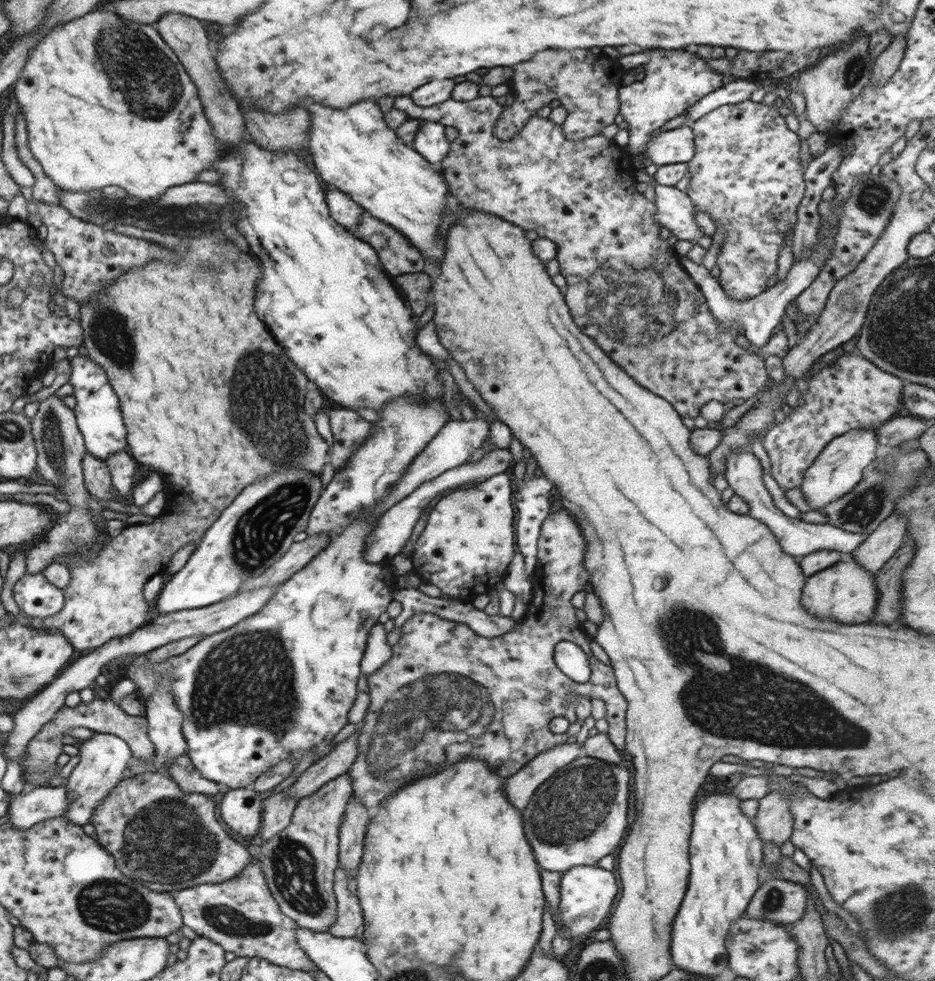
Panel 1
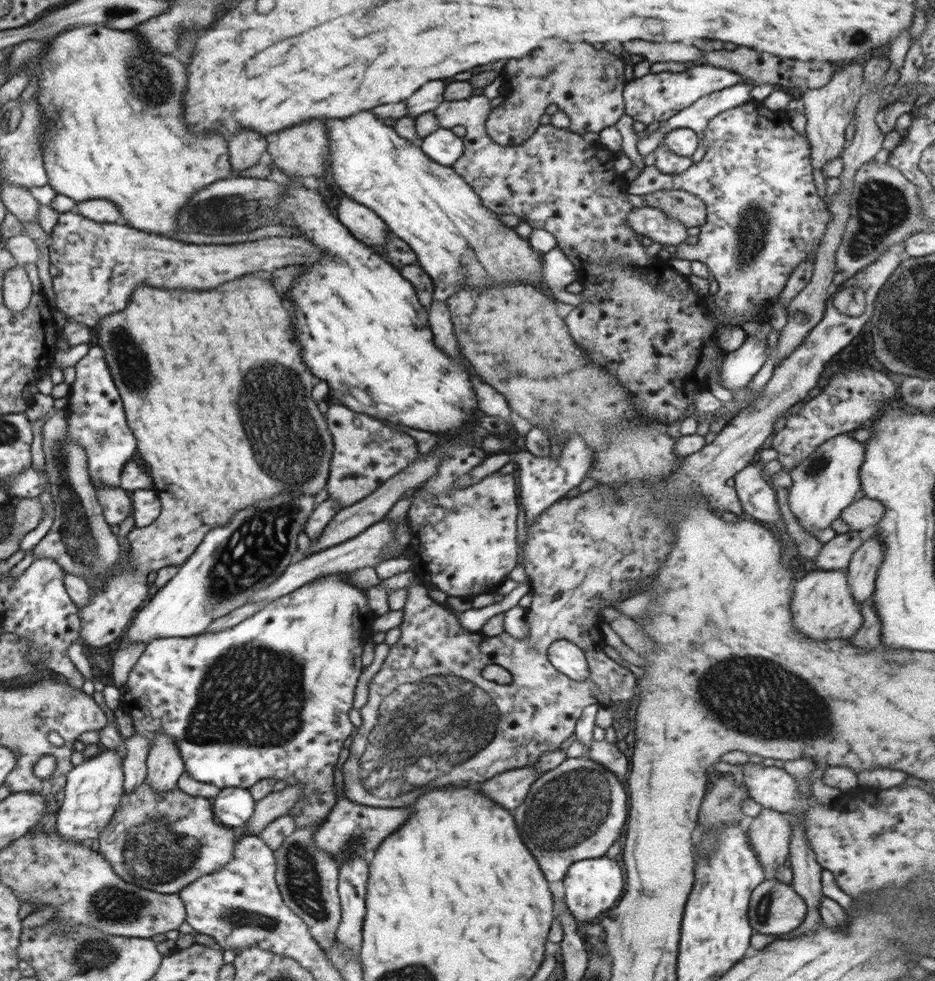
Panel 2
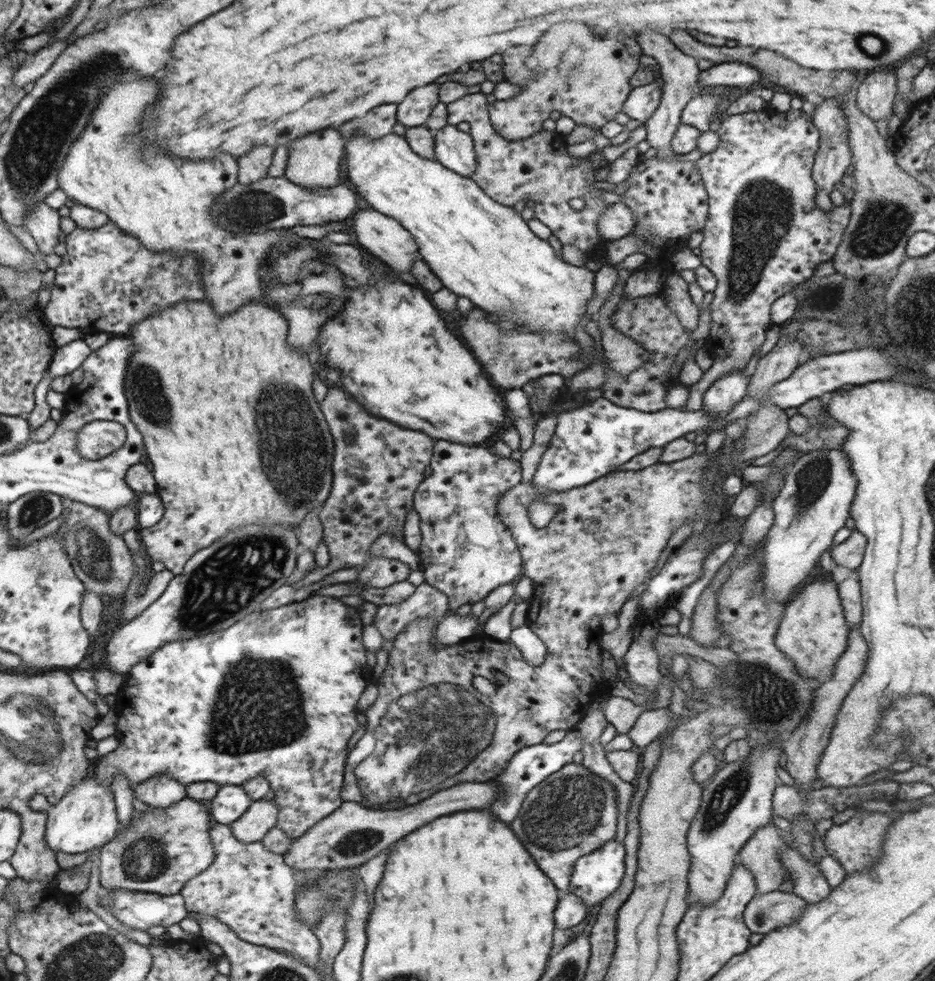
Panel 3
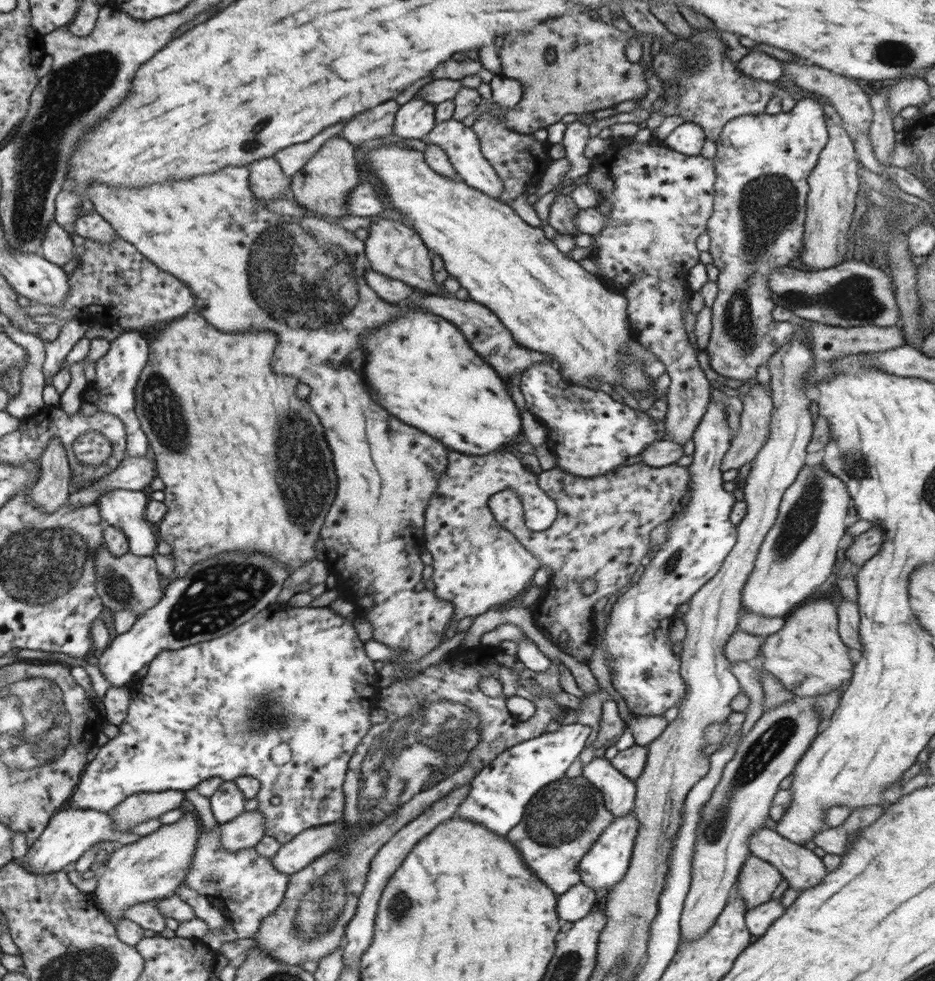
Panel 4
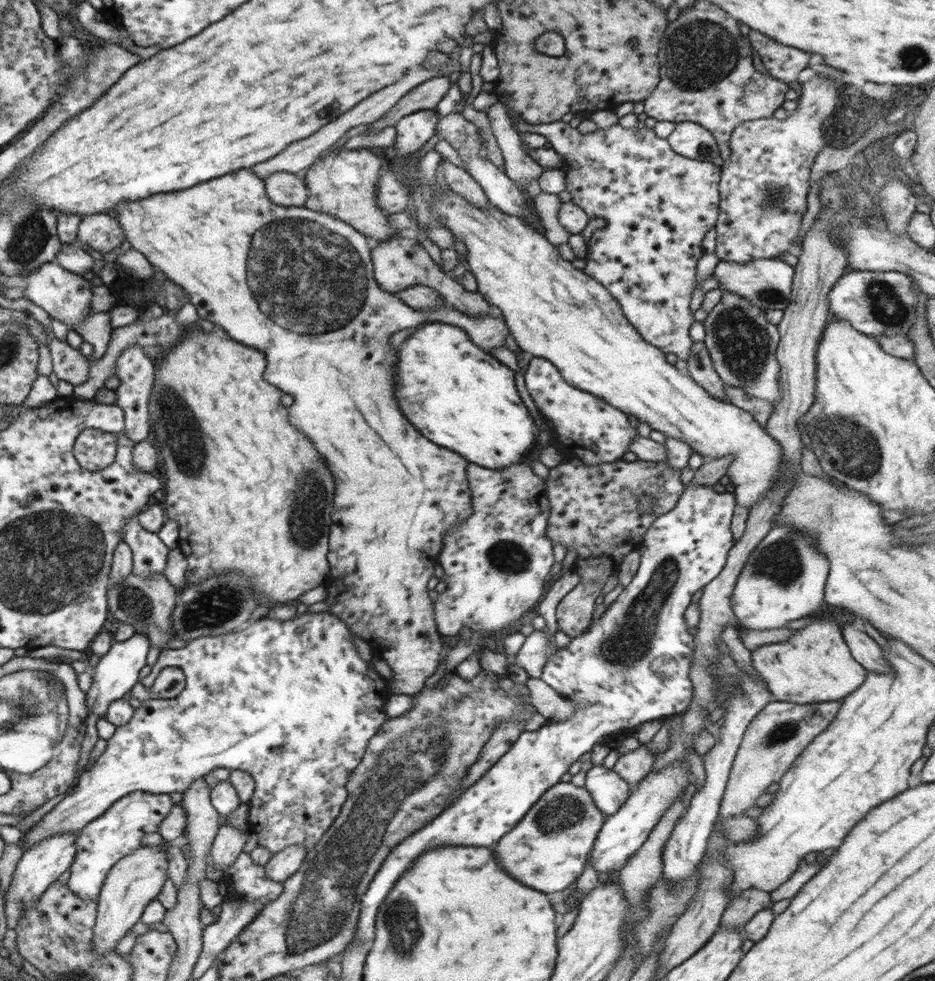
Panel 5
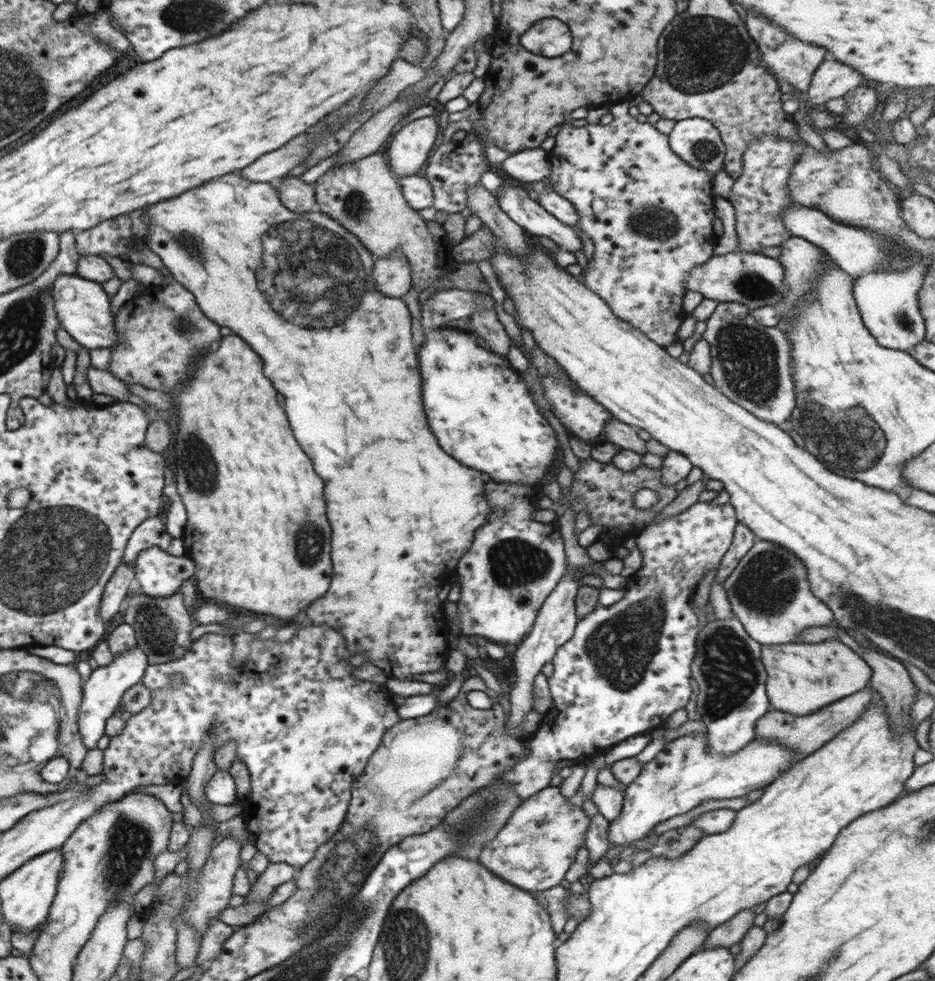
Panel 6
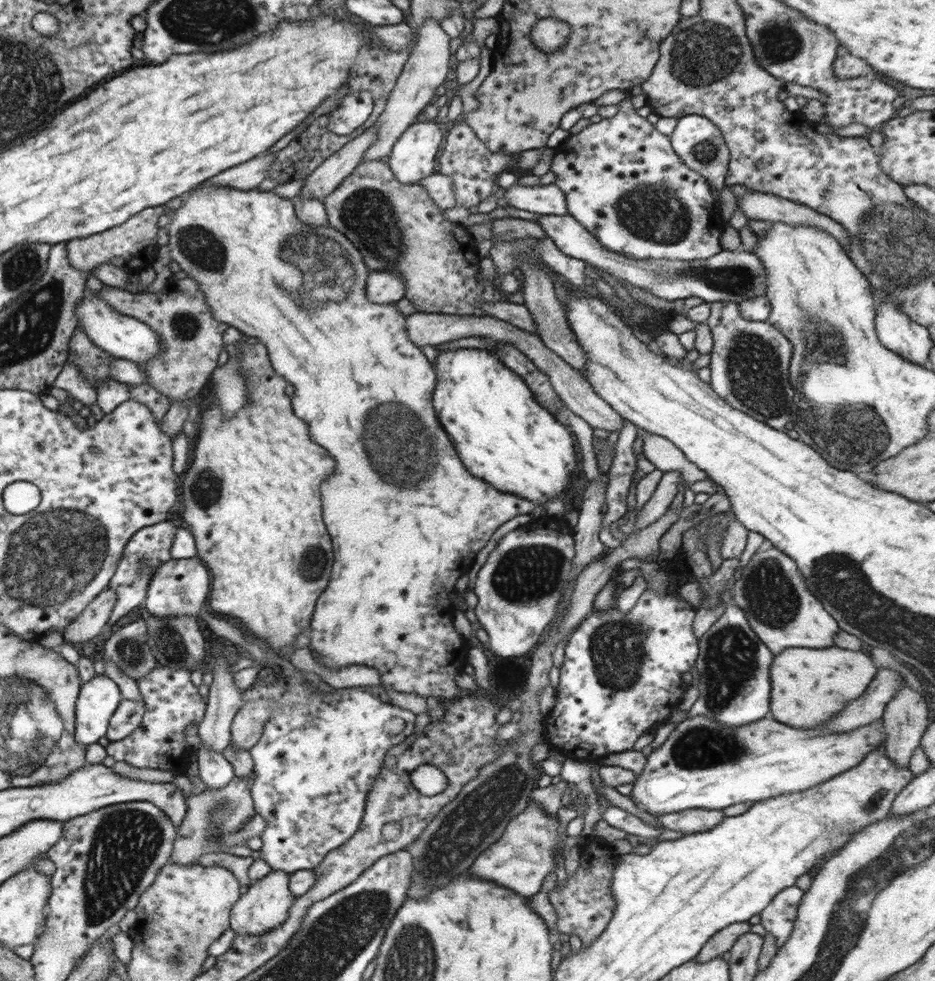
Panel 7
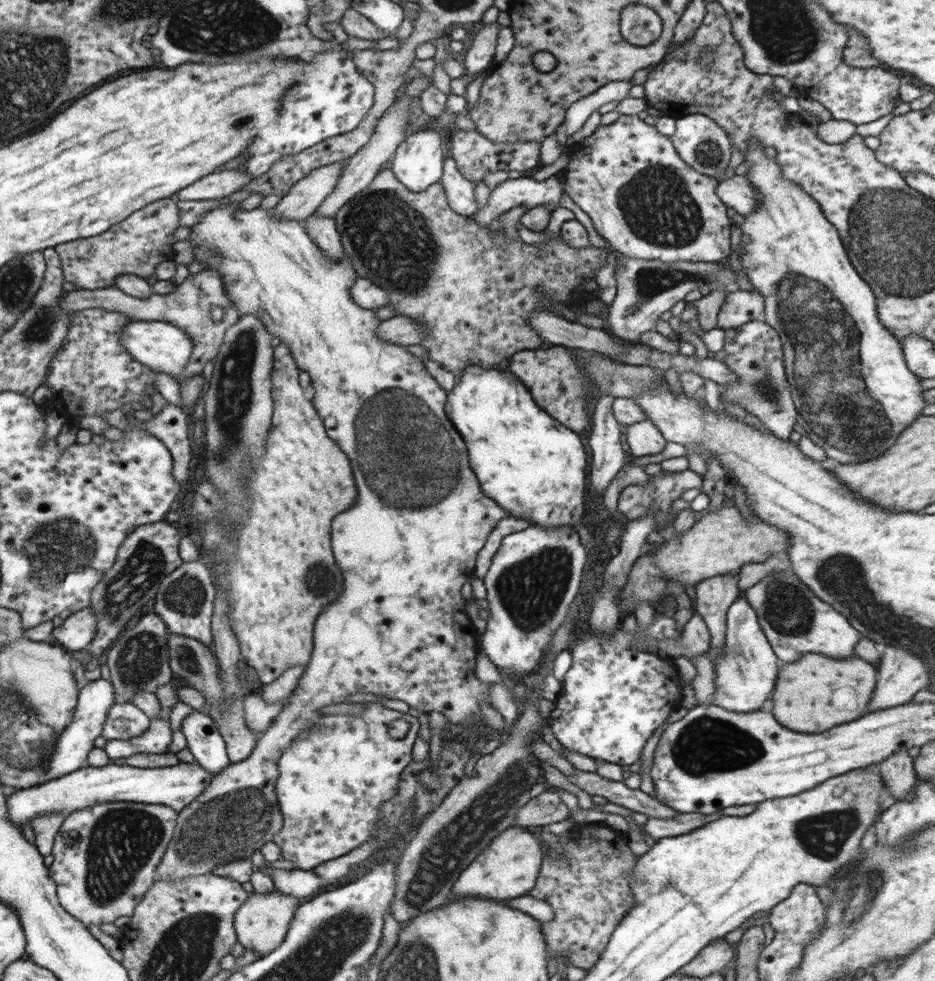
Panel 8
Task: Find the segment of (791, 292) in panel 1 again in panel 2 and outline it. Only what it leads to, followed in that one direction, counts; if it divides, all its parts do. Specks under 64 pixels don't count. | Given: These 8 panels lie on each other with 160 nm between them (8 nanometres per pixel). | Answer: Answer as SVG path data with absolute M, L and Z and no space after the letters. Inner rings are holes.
M747 336L739 349L726 353L720 370L720 385L732 394L746 386L762 368L767 352L768 347L761 339Z

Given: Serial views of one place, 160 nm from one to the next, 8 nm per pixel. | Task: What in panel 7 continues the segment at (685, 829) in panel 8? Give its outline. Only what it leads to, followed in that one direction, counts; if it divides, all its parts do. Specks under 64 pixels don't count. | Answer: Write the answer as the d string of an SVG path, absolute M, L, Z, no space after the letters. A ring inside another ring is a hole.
M611 805L602 813L603 819L616 828L624 830L631 835L636 835L641 840L656 840L662 834L662 830L655 829L651 825L644 823L634 814L628 813L616 805Z

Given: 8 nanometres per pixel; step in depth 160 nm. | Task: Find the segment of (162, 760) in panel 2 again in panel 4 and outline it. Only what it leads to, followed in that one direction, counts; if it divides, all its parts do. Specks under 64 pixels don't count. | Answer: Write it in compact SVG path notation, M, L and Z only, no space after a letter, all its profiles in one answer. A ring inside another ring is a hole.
M167 790L136 793L125 798L115 806L114 817L111 817L114 828L129 832L141 822L158 819L162 814L178 808L185 799L184 793L185 791Z

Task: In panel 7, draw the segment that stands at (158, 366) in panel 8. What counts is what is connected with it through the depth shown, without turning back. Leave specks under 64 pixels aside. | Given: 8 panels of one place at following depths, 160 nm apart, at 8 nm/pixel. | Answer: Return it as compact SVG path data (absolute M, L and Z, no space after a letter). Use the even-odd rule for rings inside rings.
M86 289L82 304L78 306L78 324L77 328L86 331L91 337L91 341L102 350L107 351L108 355L124 360L130 360L141 365L146 361L154 360L154 356L160 354L159 334L156 334L147 324L116 312L105 300L102 300L98 294L92 293Z

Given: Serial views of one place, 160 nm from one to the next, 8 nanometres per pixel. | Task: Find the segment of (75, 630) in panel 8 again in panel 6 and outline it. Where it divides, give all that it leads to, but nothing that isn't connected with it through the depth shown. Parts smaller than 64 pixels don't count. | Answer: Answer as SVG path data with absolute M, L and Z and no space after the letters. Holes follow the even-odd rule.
M120 563L115 574L108 581L106 592L103 594L102 608L100 614L103 621L109 621L113 616L122 610L122 605L127 599L130 583L135 577L135 568L128 566L128 563Z

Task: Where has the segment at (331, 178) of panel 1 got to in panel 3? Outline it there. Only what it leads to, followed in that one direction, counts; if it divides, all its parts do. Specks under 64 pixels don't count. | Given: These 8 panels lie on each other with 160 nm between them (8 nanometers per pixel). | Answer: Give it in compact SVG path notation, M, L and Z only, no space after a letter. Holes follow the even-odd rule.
M390 133L382 138L373 139L366 135L352 135L346 141L346 176L350 180L352 189L366 202L371 205L372 209L377 212L394 218L400 225L408 230L412 235L414 242L418 247L420 258L432 269L432 272L442 281L443 287L448 288L450 292L454 292L458 297L466 297L472 301L476 307L484 310L486 313L494 313L503 321L512 321L516 323L516 330L526 330L528 333L566 333L574 339L576 326L582 316L586 316L586 306L588 300L595 294L595 273L590 271L588 267L574 266L555 253L555 249L550 246L550 243L542 238L538 238L528 227L527 222L522 219L522 214L517 213L514 207L504 206L490 198L470 177L462 176L460 173L454 172L446 168L435 160L428 160L416 154L410 149L404 136Z

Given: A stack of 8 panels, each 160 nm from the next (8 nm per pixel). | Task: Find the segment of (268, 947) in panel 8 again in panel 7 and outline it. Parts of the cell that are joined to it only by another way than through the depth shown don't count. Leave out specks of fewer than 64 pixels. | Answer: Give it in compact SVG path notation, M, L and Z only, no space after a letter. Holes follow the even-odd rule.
M272 870L264 878L249 885L248 891L231 908L229 926L236 935L263 935L288 918L289 908L298 897L289 891L289 875L287 872Z

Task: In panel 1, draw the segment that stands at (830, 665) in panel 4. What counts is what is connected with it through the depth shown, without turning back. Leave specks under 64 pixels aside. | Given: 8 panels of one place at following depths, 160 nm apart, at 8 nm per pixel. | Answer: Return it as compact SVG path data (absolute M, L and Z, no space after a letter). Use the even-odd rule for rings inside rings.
M848 557L846 561L838 562L830 568L816 572L807 578L802 592L802 604L808 612L816 614L818 618L834 618L844 624L865 624L875 615L878 601L874 576L858 562Z

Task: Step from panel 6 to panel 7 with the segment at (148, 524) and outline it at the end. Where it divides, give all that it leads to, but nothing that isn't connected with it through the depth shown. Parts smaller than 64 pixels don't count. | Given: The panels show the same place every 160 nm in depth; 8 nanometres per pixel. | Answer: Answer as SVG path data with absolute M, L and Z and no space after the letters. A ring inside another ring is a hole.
M162 521L145 526L132 535L124 549L122 559L118 562L114 577L110 581L108 588L116 592L116 605L112 609L108 626L115 625L126 614L130 614L134 608L143 605L148 594L149 582L154 576L154 572L162 566L162 563L172 559L170 554L177 527L170 521Z

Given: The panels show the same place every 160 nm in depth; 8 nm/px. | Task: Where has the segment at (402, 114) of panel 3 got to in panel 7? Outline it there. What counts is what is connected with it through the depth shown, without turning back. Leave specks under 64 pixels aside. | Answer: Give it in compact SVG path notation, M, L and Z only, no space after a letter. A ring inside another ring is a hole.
M419 119L400 135L385 161L402 184L416 184L434 174L442 138L438 124Z

